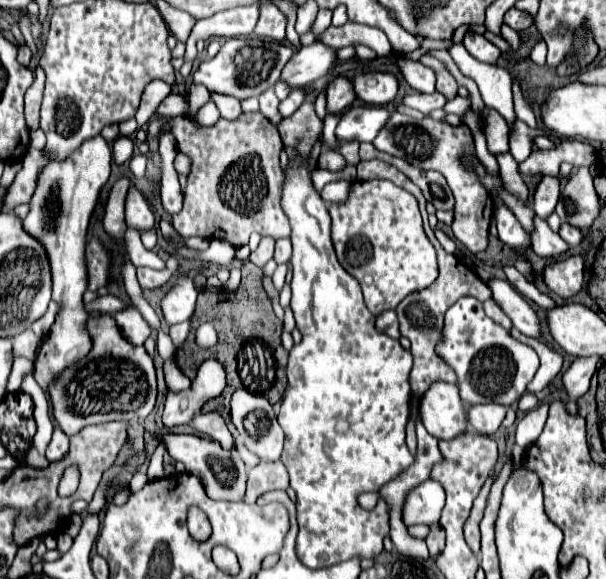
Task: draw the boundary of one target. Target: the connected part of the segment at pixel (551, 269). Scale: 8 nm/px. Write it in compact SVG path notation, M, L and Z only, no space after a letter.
M568 257L562 261L554 261L544 269L544 281L550 291L554 291L560 297L572 297L576 295L584 285L582 275L582 257Z

